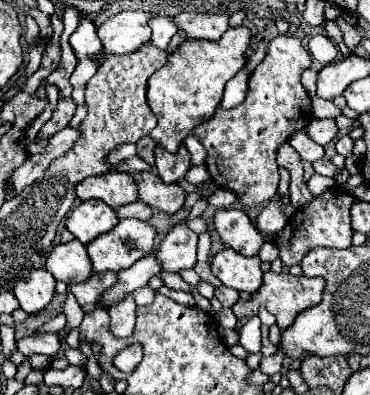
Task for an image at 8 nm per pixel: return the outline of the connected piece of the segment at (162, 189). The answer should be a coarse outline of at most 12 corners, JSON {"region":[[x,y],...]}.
{"region":[[137,172],[139,200],[165,214],[181,210],[187,192]]}

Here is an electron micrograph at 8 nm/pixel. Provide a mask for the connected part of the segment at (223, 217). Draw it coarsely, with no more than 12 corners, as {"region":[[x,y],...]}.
{"region":[[217,210],[221,242],[243,256],[263,244],[243,210]]}

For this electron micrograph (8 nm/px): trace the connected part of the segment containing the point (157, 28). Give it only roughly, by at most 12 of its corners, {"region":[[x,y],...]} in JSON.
{"region":[[154,17],[149,25],[151,40],[165,50],[177,30],[173,18]]}

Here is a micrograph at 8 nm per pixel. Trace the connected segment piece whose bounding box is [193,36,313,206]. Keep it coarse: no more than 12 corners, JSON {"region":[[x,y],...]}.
{"region":[[275,36],[237,108],[193,128],[211,180],[275,198],[277,148],[313,120],[299,38]]}

